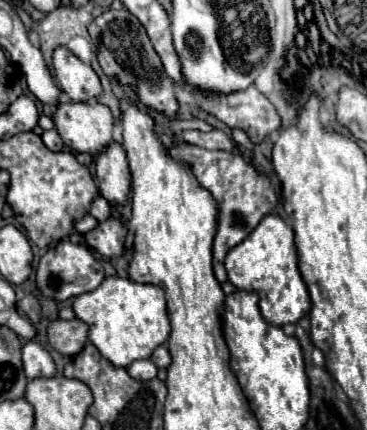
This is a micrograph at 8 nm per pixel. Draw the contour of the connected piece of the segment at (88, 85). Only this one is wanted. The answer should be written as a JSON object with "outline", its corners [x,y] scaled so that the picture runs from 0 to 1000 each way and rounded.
{"outline":[[[153,109],[142,128],[142,151],[163,207],[196,235],[262,235],[262,226],[278,216],[272,184],[245,147],[218,142],[191,114]]]}

